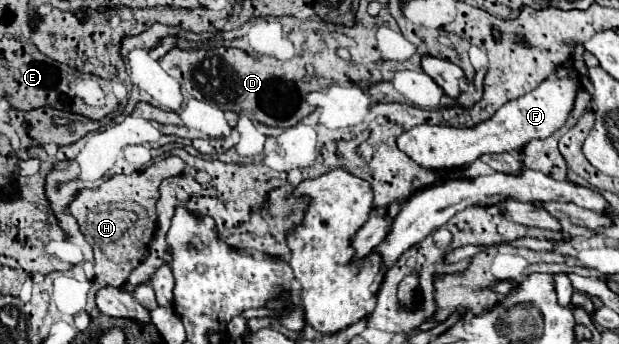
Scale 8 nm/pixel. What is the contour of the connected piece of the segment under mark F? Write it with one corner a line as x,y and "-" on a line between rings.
568,70
566,76
544,80
532,92
520,96
518,100
506,102
500,110
496,110
492,118
476,126
454,128
454,126
420,124
402,132
396,138
396,144
404,154
408,154
422,168
432,168
432,170
446,170
446,168
452,170
480,158
482,154
512,152
522,148
526,142
534,138
548,138
552,132
562,128
574,106
574,96
578,86
580,86
580,76

